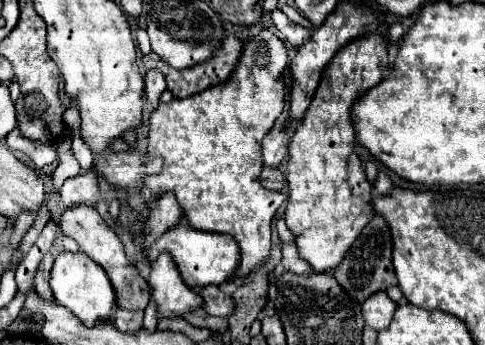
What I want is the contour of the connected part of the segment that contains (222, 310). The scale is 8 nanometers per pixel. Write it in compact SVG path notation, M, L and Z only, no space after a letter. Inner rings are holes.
M209 285L207 289L201 289L199 291L203 301L205 301L205 311L209 315L217 315L217 317L231 317L233 311L235 311L235 301L231 295L223 293L219 287L215 285Z

